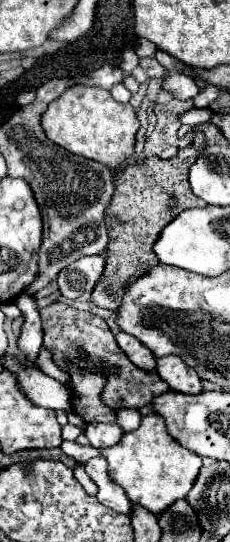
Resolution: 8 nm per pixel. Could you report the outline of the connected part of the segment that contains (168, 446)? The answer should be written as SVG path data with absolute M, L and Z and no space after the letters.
M151 412L141 418L141 426L133 432L125 432L121 436L121 442L117 446L109 446L105 450L95 450L93 446L79 446L74 441L63 441L59 446L67 456L86 463L87 460L95 456L103 456L109 464L109 476L113 482L117 482L127 498L133 504L141 504L153 514L163 512L167 506L171 506L175 500L185 498L187 492L193 488L193 482L201 470L201 458L187 448L183 448L169 432L165 426L165 420Z

